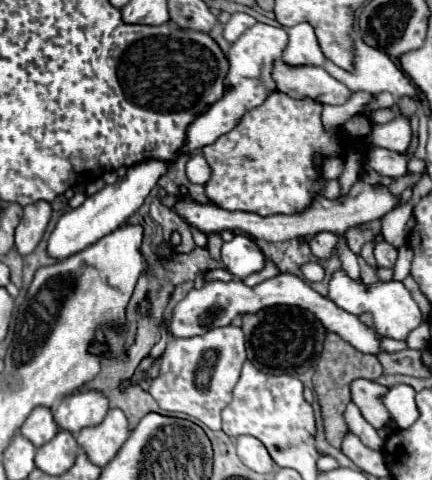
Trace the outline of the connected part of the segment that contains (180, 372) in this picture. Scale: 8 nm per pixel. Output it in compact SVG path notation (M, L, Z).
M228 325L192 339L174 339L160 359L160 375L150 381L150 393L172 415L184 415L200 427L220 429L222 409L232 401L232 391L246 361L242 329Z

